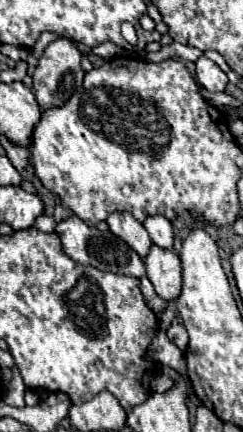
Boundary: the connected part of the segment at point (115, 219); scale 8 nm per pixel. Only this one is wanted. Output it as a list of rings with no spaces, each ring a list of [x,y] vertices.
[[[114,211],[114,213],[108,215],[106,223],[110,225],[110,231],[116,237],[124,239],[142,259],[148,255],[152,241],[148,237],[148,231],[144,229],[144,225],[138,219],[134,219],[132,213],[128,213],[128,211]]]

